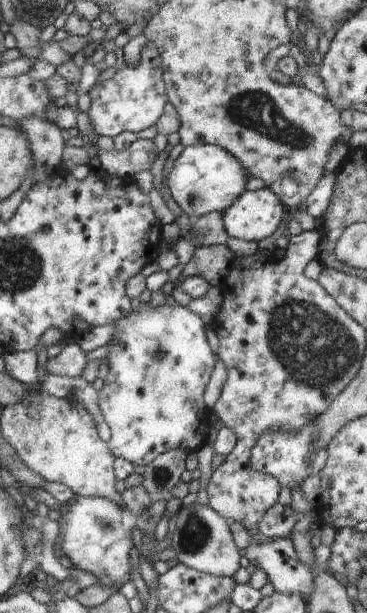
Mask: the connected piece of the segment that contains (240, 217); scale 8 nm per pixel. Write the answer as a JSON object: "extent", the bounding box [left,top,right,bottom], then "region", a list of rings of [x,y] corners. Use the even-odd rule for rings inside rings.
{"extent":[223,187,283,242],"region":[[[267,187],[242,192],[223,213],[225,230],[229,236],[261,242],[275,234],[283,220],[283,203]]]}

